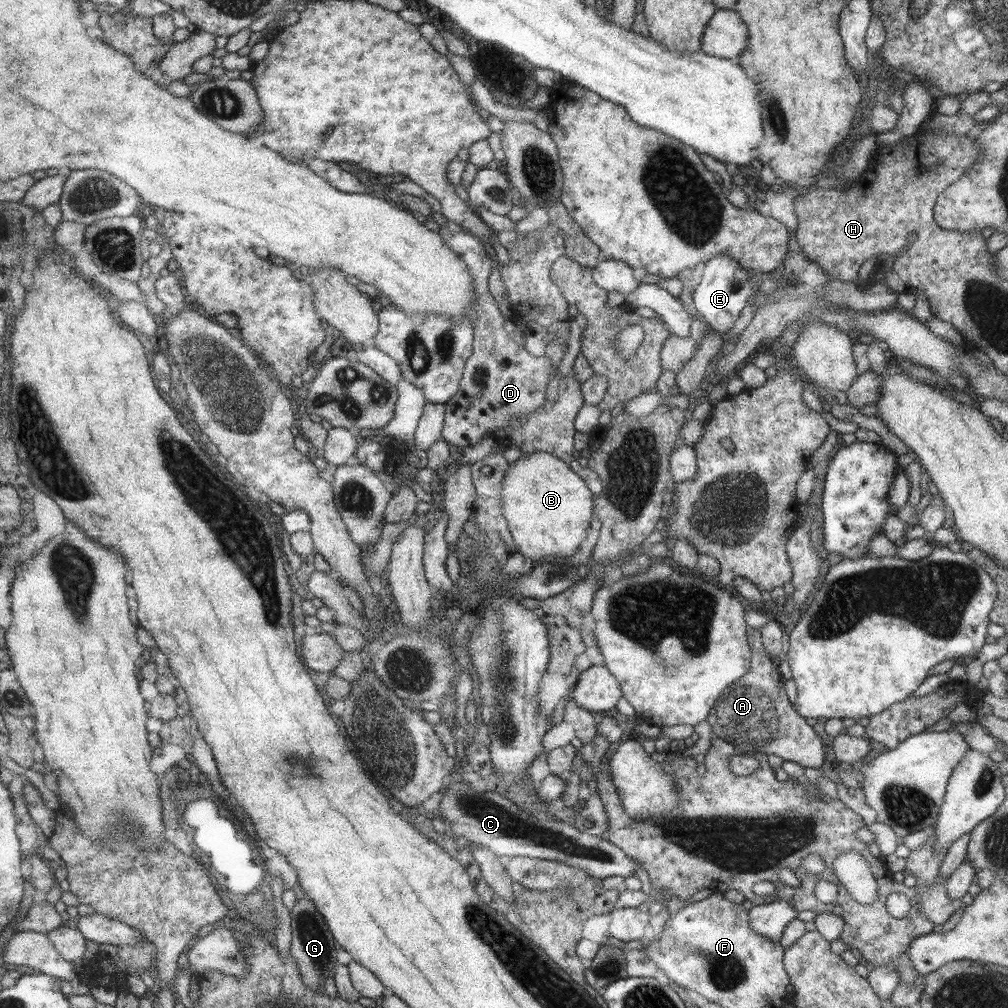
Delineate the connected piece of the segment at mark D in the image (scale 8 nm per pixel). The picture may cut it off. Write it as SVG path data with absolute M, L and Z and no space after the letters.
M445 227L440 230L446 243L457 253L474 278L474 304L471 310L477 314L474 324L473 353L466 361L458 393L446 403L446 423L443 440L452 450L473 447L494 430L504 428L516 416L528 414L546 402L545 391L549 379L557 374L549 358L531 356L522 346L517 346L503 330L503 321L497 303L487 291L487 276L491 268L488 248L465 230L450 234Z

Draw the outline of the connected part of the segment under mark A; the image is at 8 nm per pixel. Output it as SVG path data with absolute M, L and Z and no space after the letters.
M747 627L747 638L750 645L750 668L738 681L729 685L725 692L721 692L715 701L706 718L712 734L727 741L732 751L774 754L783 761L795 762L803 768L820 768L824 752L819 737L787 700L783 690L784 679L765 652L760 632Z

